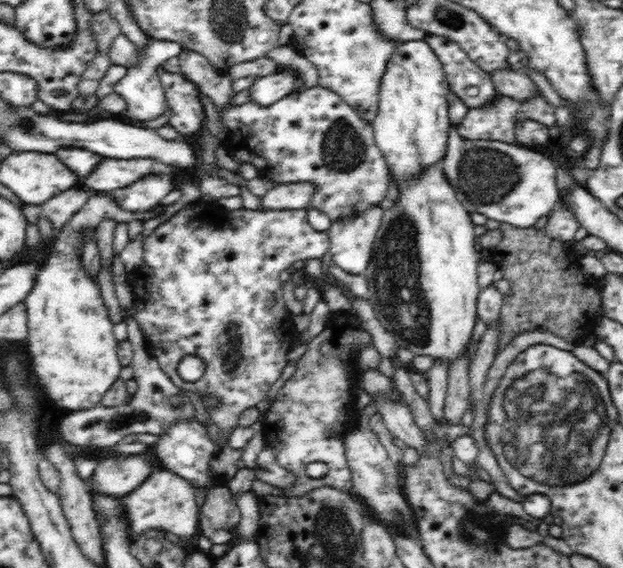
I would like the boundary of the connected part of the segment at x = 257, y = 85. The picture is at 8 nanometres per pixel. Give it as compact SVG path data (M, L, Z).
M285 67L273 75L255 79L250 87L251 101L261 107L272 106L294 92L297 79L297 74Z

